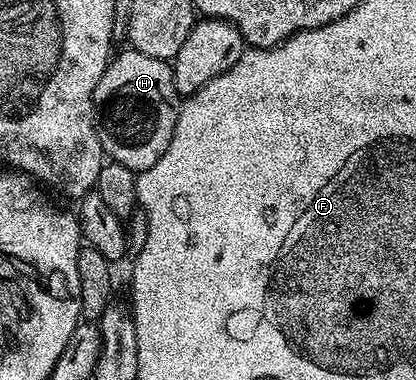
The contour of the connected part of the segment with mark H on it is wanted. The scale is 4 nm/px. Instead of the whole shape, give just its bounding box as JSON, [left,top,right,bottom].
[91,49,181,173]

